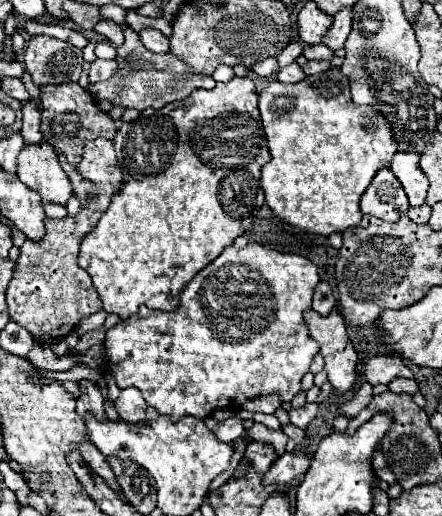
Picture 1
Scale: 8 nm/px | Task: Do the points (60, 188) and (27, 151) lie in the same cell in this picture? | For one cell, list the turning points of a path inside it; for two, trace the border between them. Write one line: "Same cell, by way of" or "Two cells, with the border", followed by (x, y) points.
Same cell, by way of (50, 185)

